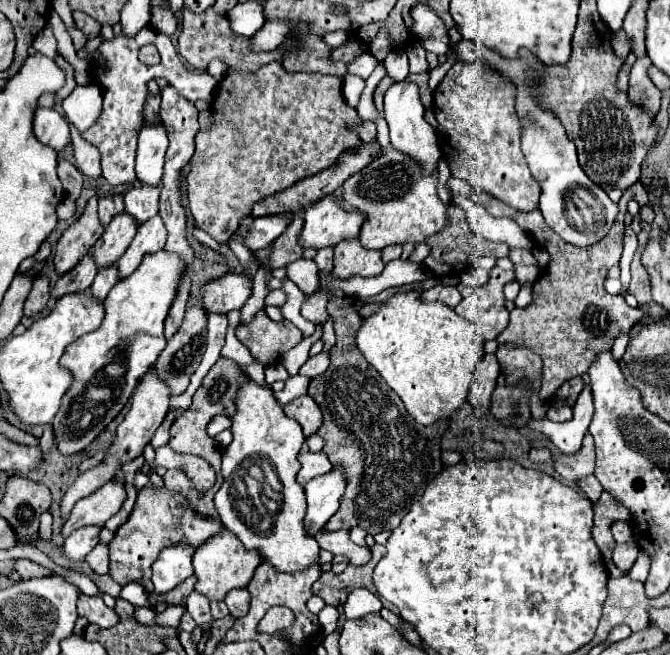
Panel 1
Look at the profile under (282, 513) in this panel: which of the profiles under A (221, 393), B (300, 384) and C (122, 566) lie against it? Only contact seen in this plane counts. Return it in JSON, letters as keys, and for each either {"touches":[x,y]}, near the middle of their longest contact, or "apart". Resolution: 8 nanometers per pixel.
{"A":{"touches":[236,396]},"B":{"touches":[276,399]},"C":{"touches":[221,521]}}

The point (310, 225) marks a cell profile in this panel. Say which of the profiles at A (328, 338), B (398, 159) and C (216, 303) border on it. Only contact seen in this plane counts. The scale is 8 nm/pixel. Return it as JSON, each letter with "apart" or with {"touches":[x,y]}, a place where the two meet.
{"A":"apart","B":{"touches":[353,209]},"C":"apart"}

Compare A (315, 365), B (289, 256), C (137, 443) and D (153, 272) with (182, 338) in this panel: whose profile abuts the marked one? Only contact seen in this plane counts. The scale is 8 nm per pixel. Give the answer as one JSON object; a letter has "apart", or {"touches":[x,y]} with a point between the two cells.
{"A":"apart","B":"apart","C":{"touches":[163,380]},"D":{"touches":[161,352]}}

